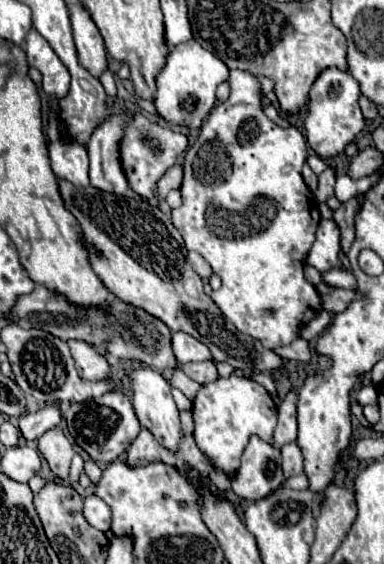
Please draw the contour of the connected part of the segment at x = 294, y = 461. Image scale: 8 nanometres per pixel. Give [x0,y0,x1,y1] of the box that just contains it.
[281,443,303,479]

